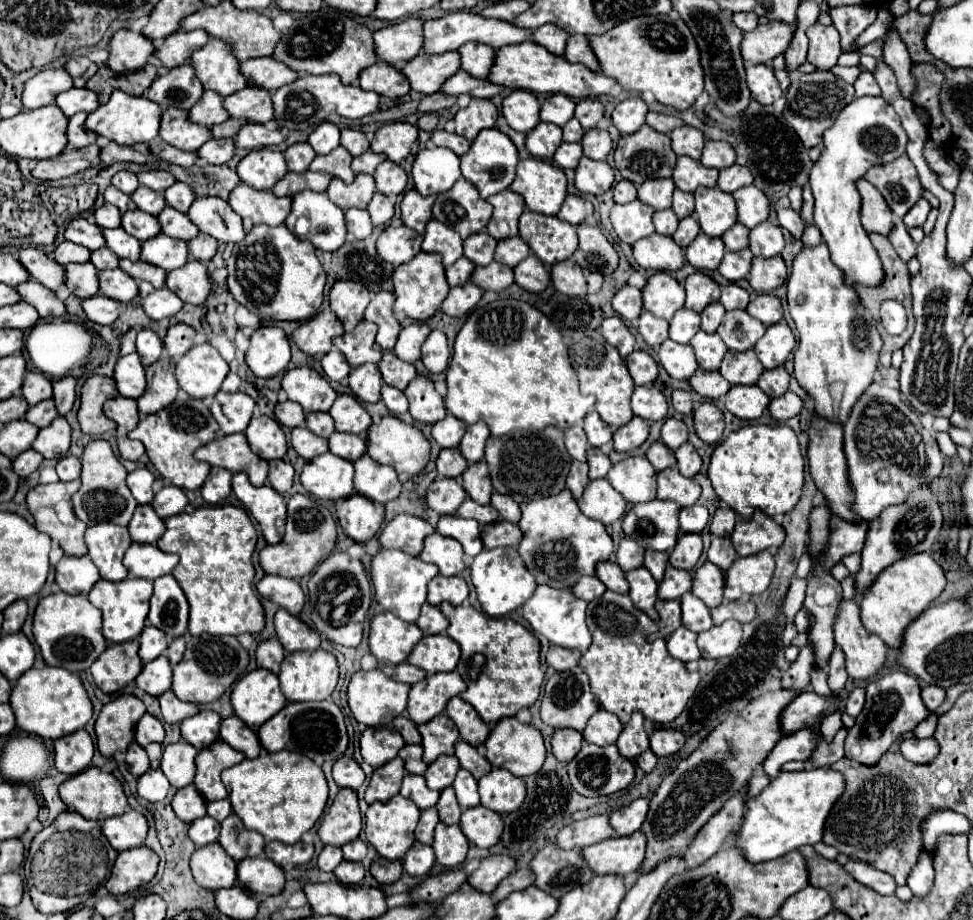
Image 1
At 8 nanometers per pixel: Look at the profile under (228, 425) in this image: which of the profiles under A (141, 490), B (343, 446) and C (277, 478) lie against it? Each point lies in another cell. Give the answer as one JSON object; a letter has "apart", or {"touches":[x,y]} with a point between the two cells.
{"A":"apart","B":"apart","C":"apart"}

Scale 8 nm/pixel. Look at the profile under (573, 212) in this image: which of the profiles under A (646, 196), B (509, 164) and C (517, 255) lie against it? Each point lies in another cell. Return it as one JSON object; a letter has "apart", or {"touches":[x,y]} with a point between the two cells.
{"A":"apart","B":"apart","C":"apart"}

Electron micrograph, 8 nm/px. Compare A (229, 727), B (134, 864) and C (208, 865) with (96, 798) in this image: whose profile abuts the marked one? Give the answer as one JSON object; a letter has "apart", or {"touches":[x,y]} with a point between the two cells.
{"A":"apart","B":"apart","C":"apart"}

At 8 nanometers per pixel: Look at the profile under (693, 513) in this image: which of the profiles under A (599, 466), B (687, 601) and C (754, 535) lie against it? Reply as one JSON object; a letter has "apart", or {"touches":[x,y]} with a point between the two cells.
{"A":"apart","B":"apart","C":"apart"}

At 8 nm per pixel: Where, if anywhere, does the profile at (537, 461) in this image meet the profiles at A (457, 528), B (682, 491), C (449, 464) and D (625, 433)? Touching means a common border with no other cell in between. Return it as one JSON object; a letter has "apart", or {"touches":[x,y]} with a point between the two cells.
{"A":"apart","B":"apart","C":"apart","D":"apart"}

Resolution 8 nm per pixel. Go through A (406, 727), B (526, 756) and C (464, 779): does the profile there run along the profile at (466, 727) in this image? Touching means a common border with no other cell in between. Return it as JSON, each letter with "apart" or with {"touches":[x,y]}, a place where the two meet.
{"A":"apart","B":{"touches":[487,737]},"C":"apart"}

